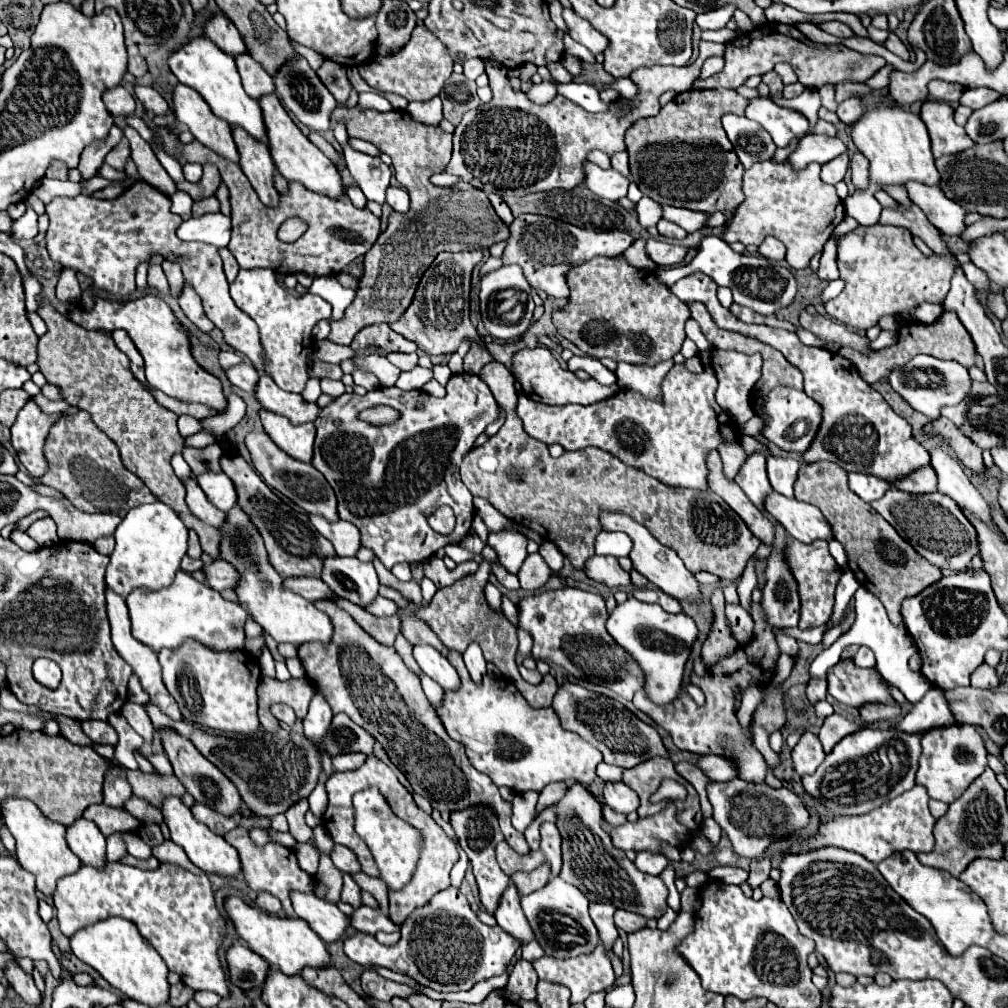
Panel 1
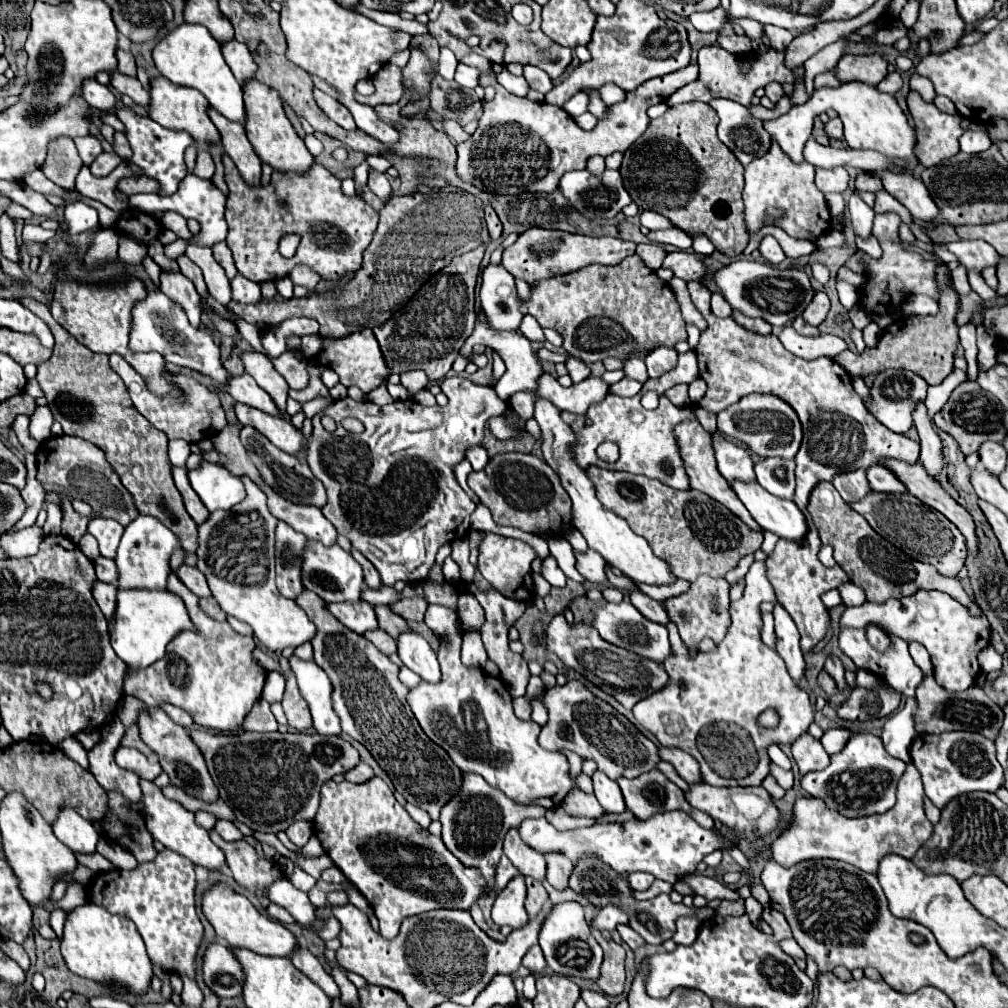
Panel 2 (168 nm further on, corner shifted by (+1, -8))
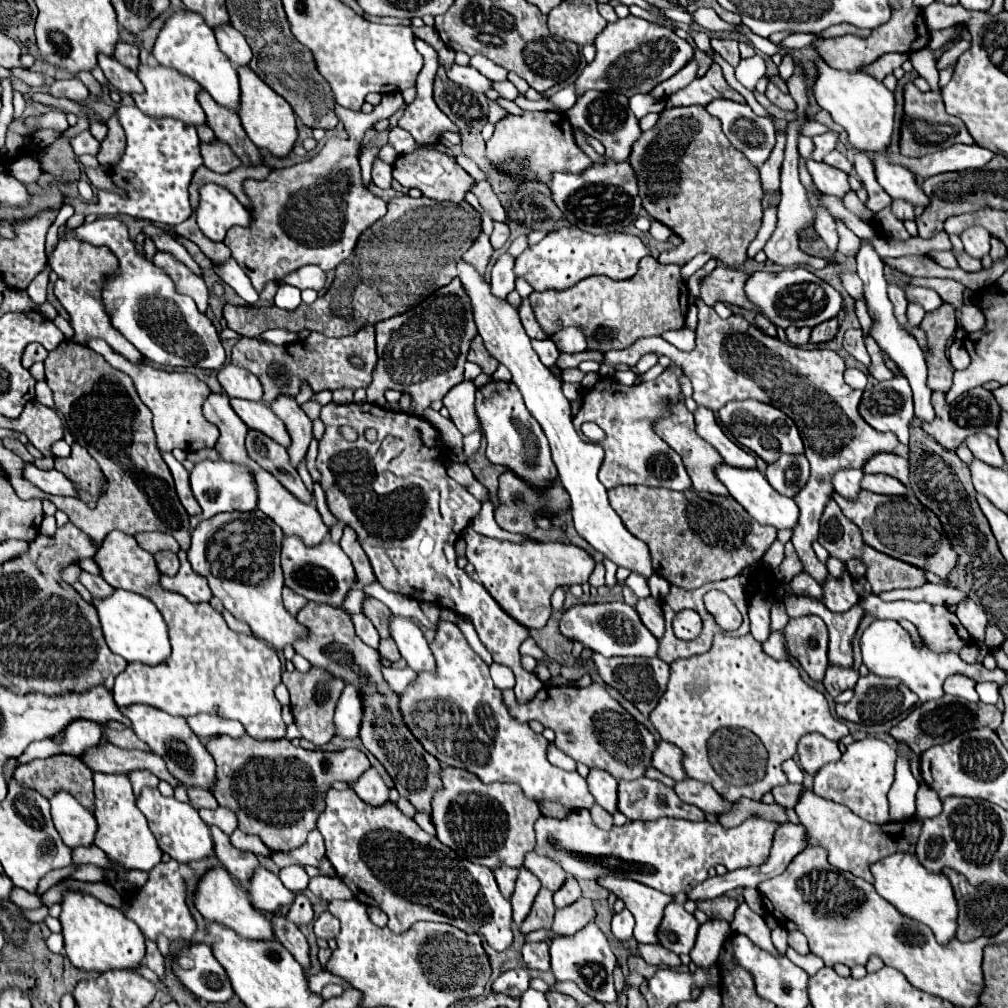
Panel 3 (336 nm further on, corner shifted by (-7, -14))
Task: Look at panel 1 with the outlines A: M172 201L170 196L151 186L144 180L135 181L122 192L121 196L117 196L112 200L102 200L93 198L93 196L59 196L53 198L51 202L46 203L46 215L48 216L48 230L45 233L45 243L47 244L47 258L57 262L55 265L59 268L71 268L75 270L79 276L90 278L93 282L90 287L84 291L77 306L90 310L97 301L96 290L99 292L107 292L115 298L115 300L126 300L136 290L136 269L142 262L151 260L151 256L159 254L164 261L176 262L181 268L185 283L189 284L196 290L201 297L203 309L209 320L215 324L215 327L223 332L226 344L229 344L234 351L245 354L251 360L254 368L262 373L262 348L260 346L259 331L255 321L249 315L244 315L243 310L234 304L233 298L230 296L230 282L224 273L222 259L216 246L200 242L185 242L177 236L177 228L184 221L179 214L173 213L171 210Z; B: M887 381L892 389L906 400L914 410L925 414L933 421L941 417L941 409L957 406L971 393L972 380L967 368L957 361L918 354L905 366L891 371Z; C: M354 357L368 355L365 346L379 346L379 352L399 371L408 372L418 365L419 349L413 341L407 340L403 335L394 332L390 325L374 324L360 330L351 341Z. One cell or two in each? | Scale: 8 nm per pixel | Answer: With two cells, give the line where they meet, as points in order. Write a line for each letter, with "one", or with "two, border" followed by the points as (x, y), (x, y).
A: one
B: one
C: two, border (418, 352), (394, 351), (383, 354)

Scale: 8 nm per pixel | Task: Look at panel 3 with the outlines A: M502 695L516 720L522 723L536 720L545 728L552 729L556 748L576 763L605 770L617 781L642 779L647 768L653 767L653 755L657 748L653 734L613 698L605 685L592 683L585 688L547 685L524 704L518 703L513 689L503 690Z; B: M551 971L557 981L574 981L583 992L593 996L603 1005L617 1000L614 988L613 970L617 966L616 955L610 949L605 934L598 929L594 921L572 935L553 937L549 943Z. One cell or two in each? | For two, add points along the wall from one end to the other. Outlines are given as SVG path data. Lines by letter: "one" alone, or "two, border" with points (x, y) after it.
A: one
B: one

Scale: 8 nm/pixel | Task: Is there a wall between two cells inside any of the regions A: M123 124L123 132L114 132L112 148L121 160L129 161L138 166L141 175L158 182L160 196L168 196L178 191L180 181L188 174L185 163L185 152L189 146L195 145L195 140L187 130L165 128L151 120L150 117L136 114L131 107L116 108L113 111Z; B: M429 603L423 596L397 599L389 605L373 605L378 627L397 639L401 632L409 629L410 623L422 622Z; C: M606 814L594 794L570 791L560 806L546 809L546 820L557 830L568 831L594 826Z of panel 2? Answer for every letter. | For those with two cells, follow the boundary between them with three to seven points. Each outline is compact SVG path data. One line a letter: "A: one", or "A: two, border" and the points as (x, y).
A: two, border (123, 132), (131, 150), (129, 161)
B: two, border (389, 605), (393, 611), (408, 623)
C: two, border (561, 805), (568, 813), (586, 815), (598, 819)

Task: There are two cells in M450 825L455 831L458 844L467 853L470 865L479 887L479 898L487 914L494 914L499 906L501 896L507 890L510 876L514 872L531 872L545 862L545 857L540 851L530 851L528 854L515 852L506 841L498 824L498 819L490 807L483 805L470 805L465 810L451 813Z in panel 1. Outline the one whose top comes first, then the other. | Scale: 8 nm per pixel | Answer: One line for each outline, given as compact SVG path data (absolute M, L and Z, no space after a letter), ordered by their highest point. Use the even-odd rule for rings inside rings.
M470 805L465 810L451 813L450 825L455 831L458 844L467 853L470 865L475 875L477 886L479 887L479 898L487 914L494 914L499 906L501 896L507 890L510 883L510 876L504 874L496 859L495 845L504 841L502 831L498 824L498 819L490 807L483 805Z
M506 841L495 845L496 859L504 874L512 876L514 872L531 872L545 862L545 857L540 851L530 851L528 854L515 852Z

